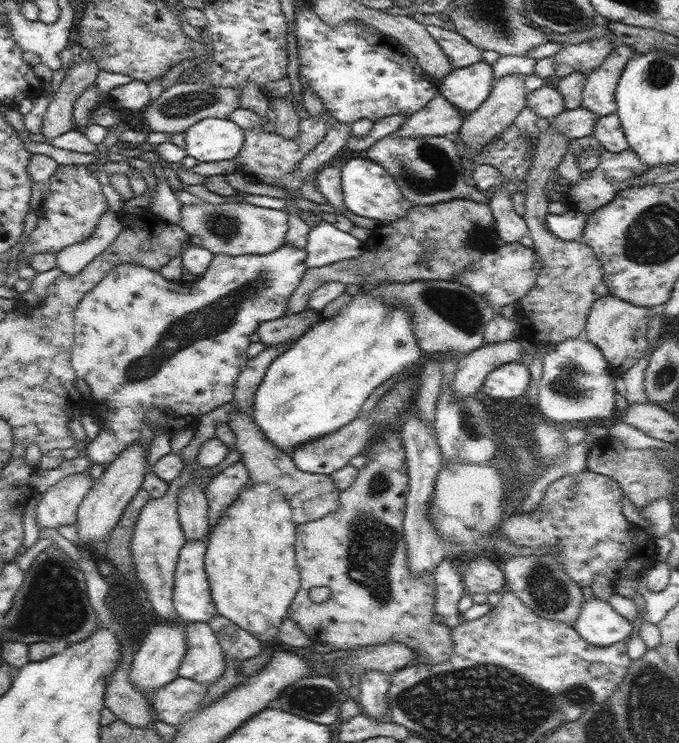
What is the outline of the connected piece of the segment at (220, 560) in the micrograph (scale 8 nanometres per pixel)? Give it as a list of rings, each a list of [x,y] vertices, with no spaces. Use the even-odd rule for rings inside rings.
[[[251,481],[246,484],[246,491],[236,497],[212,527],[204,562],[217,614],[232,620],[260,641],[277,639],[280,627],[287,619],[288,608],[301,586],[299,568],[295,560],[292,507],[284,500],[280,489],[274,485],[254,485]]]

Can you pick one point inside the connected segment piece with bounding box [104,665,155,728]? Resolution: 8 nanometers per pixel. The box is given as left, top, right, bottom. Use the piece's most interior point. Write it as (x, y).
(127, 703)

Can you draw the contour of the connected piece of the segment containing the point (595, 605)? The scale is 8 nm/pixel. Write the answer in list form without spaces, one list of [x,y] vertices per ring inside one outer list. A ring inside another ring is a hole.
[[[602,598],[585,601],[573,627],[593,646],[611,646],[629,639],[632,622],[626,621]]]

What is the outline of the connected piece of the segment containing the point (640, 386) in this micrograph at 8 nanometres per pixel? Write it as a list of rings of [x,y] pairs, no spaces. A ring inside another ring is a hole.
[[[650,351],[644,353],[644,357],[630,367],[626,373],[615,375],[616,392],[626,398],[627,404],[642,404],[648,400],[644,392],[644,376],[650,357]]]

